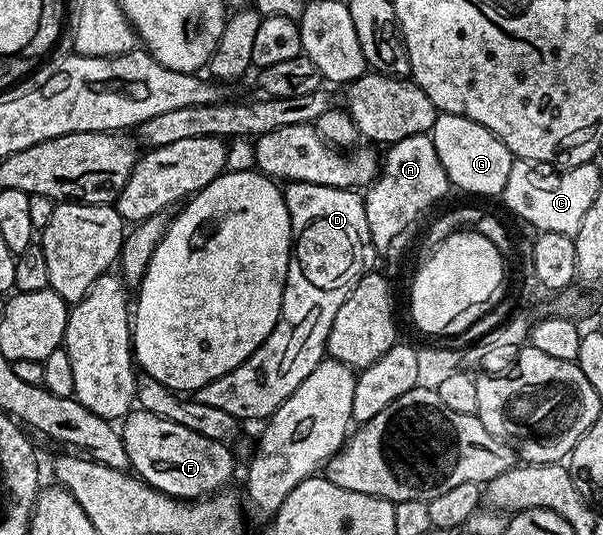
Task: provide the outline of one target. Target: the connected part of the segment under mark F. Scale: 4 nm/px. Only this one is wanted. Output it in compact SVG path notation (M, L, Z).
M136 408L122 418L121 432L125 455L129 455L129 466L134 476L157 491L170 497L178 497L181 501L193 501L220 492L226 486L223 484L235 473L235 457L227 450L230 448L224 442L205 439L205 435L197 435L197 431L189 431L189 427L181 427L181 423L173 423L161 415Z

